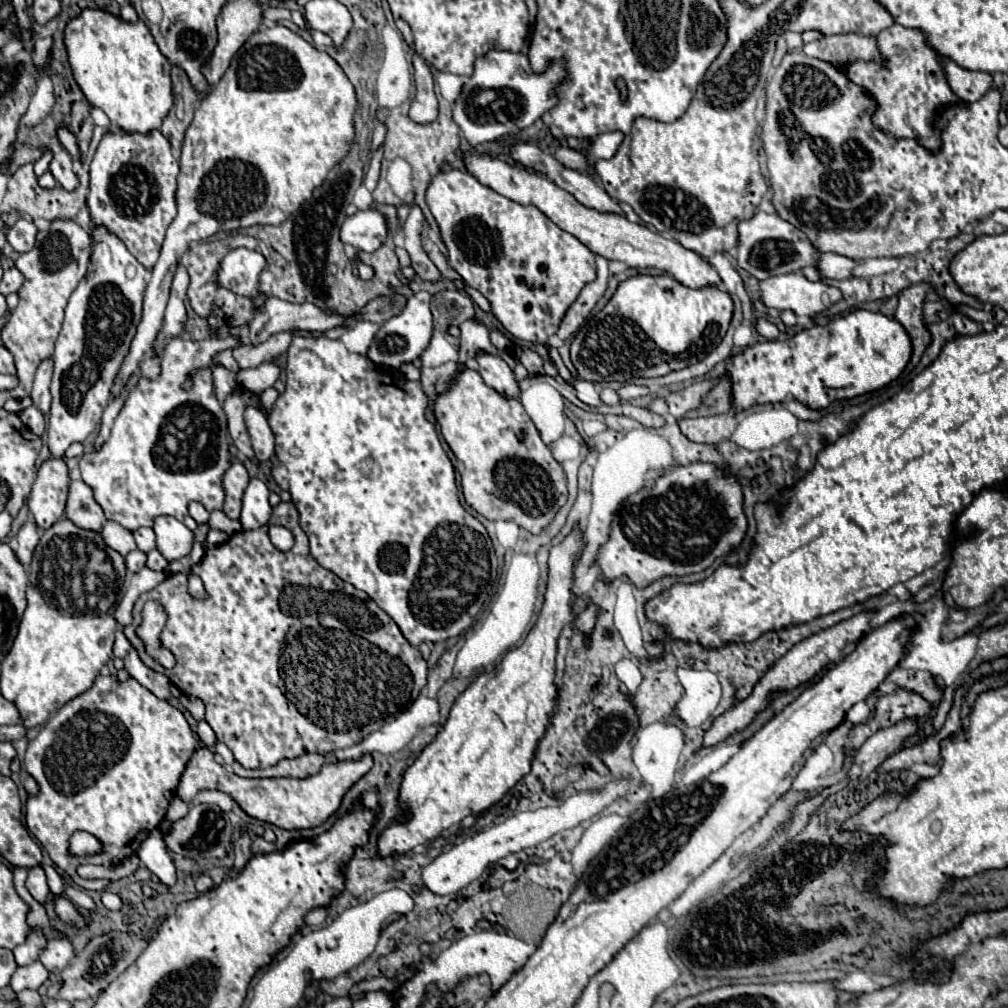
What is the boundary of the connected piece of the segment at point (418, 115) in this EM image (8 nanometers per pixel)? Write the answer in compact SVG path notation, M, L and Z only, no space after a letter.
M414 52L414 80L416 80L416 94L410 104L410 118L414 122L432 122L438 116L438 100L434 94L434 80L430 66L426 60Z

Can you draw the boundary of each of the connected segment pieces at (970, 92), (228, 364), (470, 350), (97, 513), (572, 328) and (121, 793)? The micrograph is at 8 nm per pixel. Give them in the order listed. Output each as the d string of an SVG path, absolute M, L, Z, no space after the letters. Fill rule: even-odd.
M938 58L942 64L942 70L946 74L946 80L952 88L952 92L962 100L962 102L976 102L986 94L992 86L992 76L986 72L974 72L974 70L964 70L950 58Z
M222 350L222 352L214 354L210 368L214 368L214 366L224 366L224 368L228 368L232 372L238 372L240 370L238 364L236 364L236 360L234 360L234 356L232 356L232 350Z
M470 318L460 324L460 362L458 364L464 364L468 358L474 358L478 350L492 352L490 330L476 318Z
M70 482L70 492L66 500L66 518L84 530L100 532L106 524L106 518L102 514L102 508L96 504L92 490L82 482Z
M596 256L596 266L598 266L598 278L594 282L590 282L578 296L578 300L570 306L570 310L566 312L560 330L558 330L558 338L560 340L568 340L570 336L574 336L578 332L578 328L584 326L584 322L592 312L596 302L604 296L606 292L606 284L608 284L608 260L602 256Z
M98 676L98 678L94 680L94 684L92 684L90 690L86 690L84 694L80 694L80 696L76 696L74 700L70 700L68 704L64 704L64 706L44 724L44 728L40 730L40 734L28 744L26 760L24 760L26 766L24 766L24 768L36 778L36 782L38 782L38 786L40 786L40 796L28 798L28 802L26 802L26 826L28 826L28 830L38 838L38 842L44 846L44 850L48 852L48 856L52 858L52 862L54 862L56 866L60 866L68 876L72 876L72 880L74 880L78 886L82 886L82 888L86 888L86 890L100 890L98 884L104 884L104 886L106 886L104 880L94 880L94 882L92 882L92 880L82 880L80 876L76 876L76 868L78 868L80 864L104 864L104 866L112 866L114 862L120 862L122 858L138 852L138 846L144 842L144 838L150 834L150 830L156 828L156 826L164 820L166 808L168 808L168 800L176 794L176 786L178 786L180 776L182 776L182 772L184 772L184 768L186 768L186 762L190 760L190 756L192 756L192 752L194 752L194 746L196 746L196 740L194 740L194 736L192 736L192 730L190 730L184 714L182 714L178 708L174 708L172 704L166 704L164 700L158 700L148 688L144 688L142 684L138 684L134 678L128 678L126 682L120 682L116 676ZM78 830L84 830L84 832L92 834L94 838L98 838L100 844L102 844L102 850L100 850L98 854L90 854L90 856L72 856L72 854L70 854L70 836L72 836L74 832L78 832Z

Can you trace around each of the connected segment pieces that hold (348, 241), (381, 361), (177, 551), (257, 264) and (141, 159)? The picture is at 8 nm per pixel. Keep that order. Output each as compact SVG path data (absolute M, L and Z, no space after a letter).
M366 210L366 212L356 212L354 216L346 216L346 220L340 228L340 240L342 240L342 244L352 246L354 250L374 252L386 240L386 220L376 210Z
M418 292L412 298L408 298L406 308L384 322L384 326L376 332L374 344L368 350L368 358L372 362L378 362L378 366L390 366L398 368L402 362L412 362L418 358L424 348L428 346L432 336L432 314L430 314L430 294L428 292Z
M162 516L154 520L154 534L156 534L156 548L168 560L180 560L192 550L194 534L176 518Z
M234 248L222 258L216 270L216 282L222 288L232 290L234 294L254 298L258 294L258 276L264 266L266 260L260 252L248 248Z
M122 128L110 130L102 136L96 154L90 164L90 192L88 192L88 210L94 224L104 224L110 232L124 240L132 254L138 254L138 262L146 268L152 268L160 256L164 232L168 224L176 216L176 174L178 160L172 152L170 142L162 136L160 130L150 130L146 134L140 132L124 132Z

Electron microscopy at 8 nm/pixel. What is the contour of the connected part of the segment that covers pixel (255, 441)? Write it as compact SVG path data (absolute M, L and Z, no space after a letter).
M248 406L244 410L244 420L246 420L246 426L248 426L248 434L250 434L256 458L260 462L270 460L272 454L274 454L274 434L268 426L266 414L262 410L258 410L256 406Z

